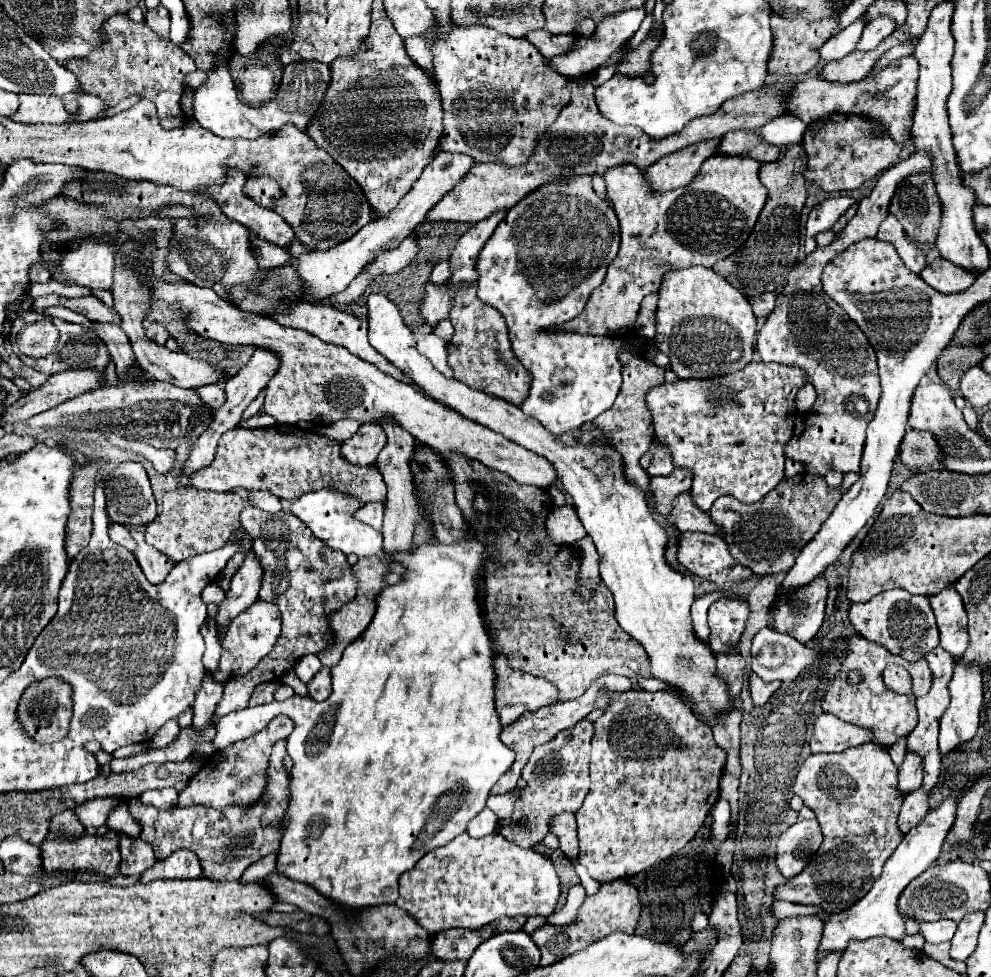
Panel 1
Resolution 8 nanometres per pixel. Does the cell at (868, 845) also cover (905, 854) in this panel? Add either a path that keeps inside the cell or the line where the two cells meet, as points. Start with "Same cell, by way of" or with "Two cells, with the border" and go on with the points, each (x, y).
Two cells, with the border (860, 899), (867, 895), (867, 892), (872, 888), (873, 882), (881, 875), (885, 862), (903, 841), (904, 835)

